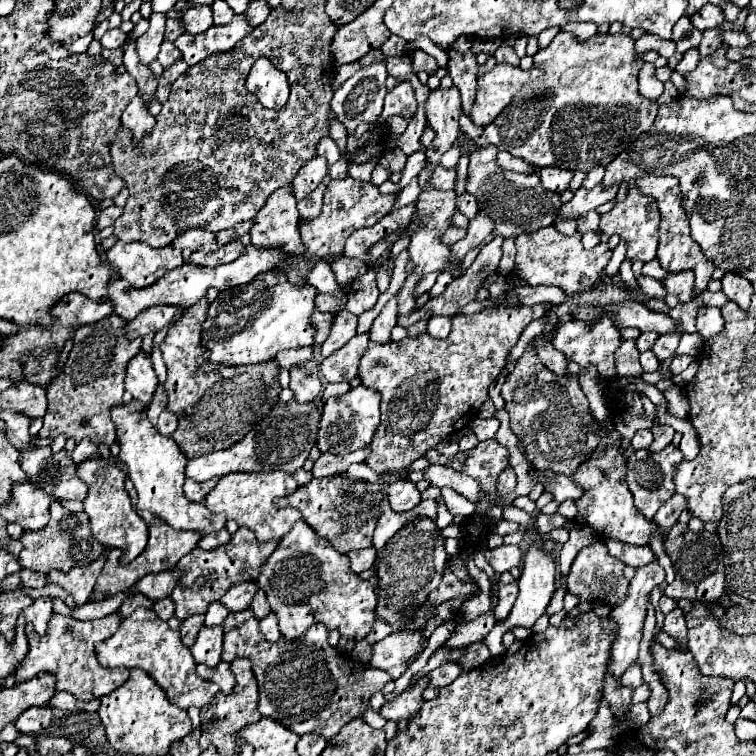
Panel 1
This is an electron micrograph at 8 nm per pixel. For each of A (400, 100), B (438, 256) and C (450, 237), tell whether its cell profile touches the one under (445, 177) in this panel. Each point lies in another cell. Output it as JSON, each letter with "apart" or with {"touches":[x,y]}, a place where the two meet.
{"A":"apart","B":{"touches":[436,188]},"C":"apart"}

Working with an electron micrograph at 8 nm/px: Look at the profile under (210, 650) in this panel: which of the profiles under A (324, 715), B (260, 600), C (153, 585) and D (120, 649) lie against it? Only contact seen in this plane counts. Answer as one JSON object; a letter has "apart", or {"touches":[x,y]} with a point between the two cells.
{"A":{"touches":[222,641]},"B":"apart","C":"apart","D":{"touches":[193,656]}}

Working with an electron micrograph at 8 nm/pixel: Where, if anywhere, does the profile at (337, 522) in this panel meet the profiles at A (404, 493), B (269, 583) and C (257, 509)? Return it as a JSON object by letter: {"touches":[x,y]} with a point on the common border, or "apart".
{"A":{"touches":[373,492]},"B":{"touches":[322,536]},"C":{"touches":[287,507]}}

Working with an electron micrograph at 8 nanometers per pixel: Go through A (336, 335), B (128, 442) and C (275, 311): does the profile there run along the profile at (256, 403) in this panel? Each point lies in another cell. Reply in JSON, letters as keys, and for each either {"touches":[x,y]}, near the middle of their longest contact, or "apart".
{"A":"apart","B":{"touches":[179,447]},"C":{"touches":[218,363]}}

